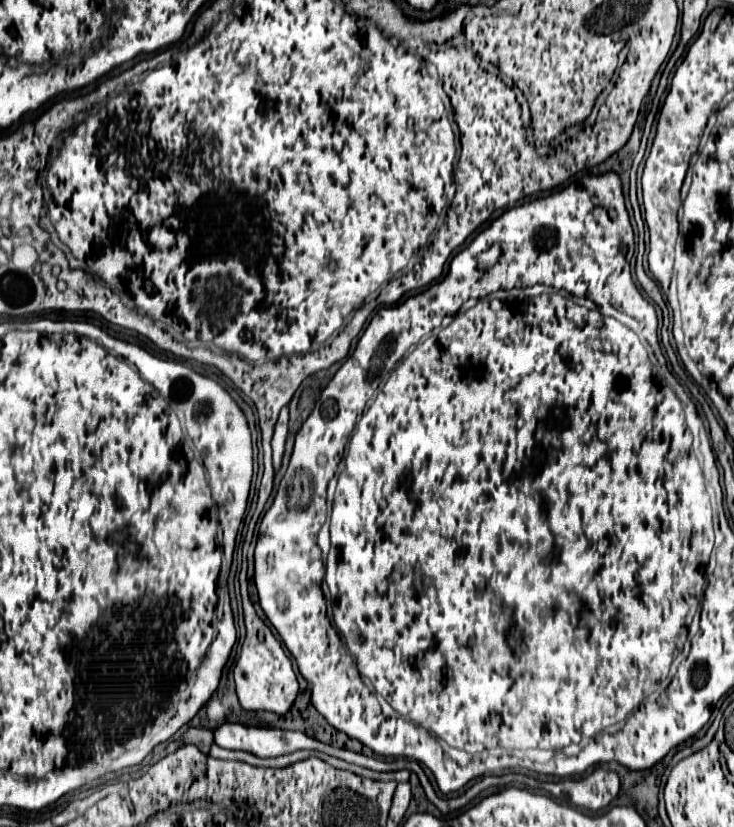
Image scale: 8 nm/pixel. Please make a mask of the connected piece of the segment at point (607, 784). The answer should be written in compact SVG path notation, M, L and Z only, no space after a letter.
M595 769L589 777L565 781L563 791L573 805L597 811L607 807L617 797L619 785L619 775L615 771Z

